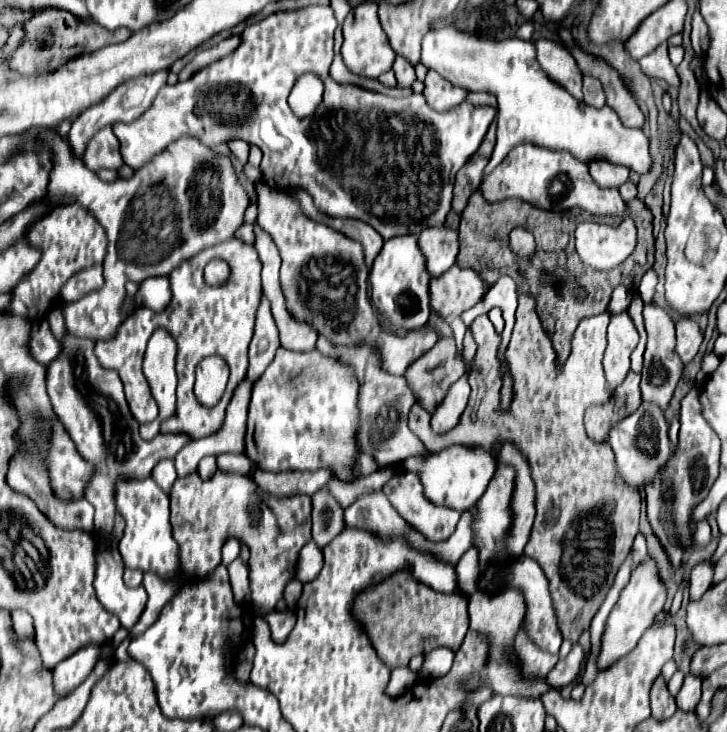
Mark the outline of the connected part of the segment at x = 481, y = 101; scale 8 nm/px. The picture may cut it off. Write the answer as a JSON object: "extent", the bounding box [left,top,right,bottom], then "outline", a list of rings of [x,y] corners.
{"extent":[465,93,495,107],"outline":[[[469,93],[465,101],[471,103],[471,105],[491,105],[491,107],[495,107],[495,97],[489,95],[489,93]]]}

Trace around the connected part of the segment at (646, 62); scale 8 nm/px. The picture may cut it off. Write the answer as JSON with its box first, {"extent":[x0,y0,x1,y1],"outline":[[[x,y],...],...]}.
{"extent":[639,43,681,87],"outline":[[[661,43],[651,55],[643,57],[643,59],[639,61],[639,65],[641,65],[643,73],[645,73],[647,77],[651,77],[651,79],[657,77],[657,79],[663,79],[663,81],[667,81],[669,85],[675,85],[675,87],[679,87],[679,83],[681,83],[675,67],[673,67],[673,63],[669,61],[667,43]]]}

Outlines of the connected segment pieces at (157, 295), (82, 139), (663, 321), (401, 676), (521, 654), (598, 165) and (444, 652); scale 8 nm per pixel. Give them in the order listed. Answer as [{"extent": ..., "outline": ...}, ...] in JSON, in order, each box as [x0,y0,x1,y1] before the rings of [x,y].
[{"extent":[135,277,171,311],"outline":[[[149,277],[139,285],[139,291],[135,293],[135,303],[149,305],[153,311],[167,309],[171,301],[171,281],[169,277]]]},{"extent":[69,69,169,157],"outline":[[[163,69],[163,71],[155,71],[151,75],[139,75],[135,79],[129,79],[125,83],[121,83],[119,87],[115,87],[101,103],[97,103],[95,107],[89,107],[83,115],[79,115],[75,119],[75,123],[71,123],[71,131],[69,131],[69,145],[71,145],[73,153],[77,157],[81,157],[83,151],[85,151],[87,139],[91,139],[91,135],[95,135],[105,125],[131,123],[131,121],[139,119],[153,105],[159,89],[167,85],[167,75],[169,75],[169,69]]]},{"extent":[641,303,683,409],"outline":[[[647,303],[643,309],[643,317],[645,317],[645,329],[649,333],[649,341],[647,341],[647,349],[645,349],[645,363],[643,363],[643,379],[641,379],[641,393],[643,393],[643,401],[657,405],[659,409],[667,409],[675,385],[683,373],[683,363],[675,353],[675,323],[671,319],[669,313],[665,313],[665,309]]]},{"extent":[387,667,417,697],"outline":[[[397,667],[391,671],[391,681],[387,685],[387,693],[393,697],[401,695],[415,683],[415,679],[417,679],[417,675],[409,667]]]},{"extent":[515,629,557,675],"outline":[[[521,629],[517,639],[515,639],[515,651],[517,651],[517,659],[523,665],[523,671],[529,675],[547,675],[555,663],[557,663],[557,655],[549,655],[545,651],[541,651],[539,647],[535,647],[525,631]]]},{"extent":[589,161,629,187],"outline":[[[607,161],[591,163],[589,171],[595,183],[601,187],[621,187],[621,183],[627,181],[629,177],[629,171],[625,167],[615,167],[613,163],[607,163]]]},{"extent":[421,647,455,678],"outline":[[[439,647],[439,649],[429,651],[425,655],[425,661],[423,661],[423,667],[421,667],[421,676],[435,678],[440,673],[447,673],[451,669],[453,655],[455,653],[449,647]]]}]

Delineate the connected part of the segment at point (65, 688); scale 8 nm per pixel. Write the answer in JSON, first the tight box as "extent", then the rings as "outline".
{"extent":[53,645,113,697],"outline":[[[111,645],[83,647],[83,651],[77,651],[75,655],[71,655],[71,659],[61,661],[53,669],[53,689],[55,689],[55,693],[65,697],[75,687],[79,687],[79,683],[83,683],[83,679],[91,673],[95,659],[99,659],[101,653],[113,653],[113,647]]]}

